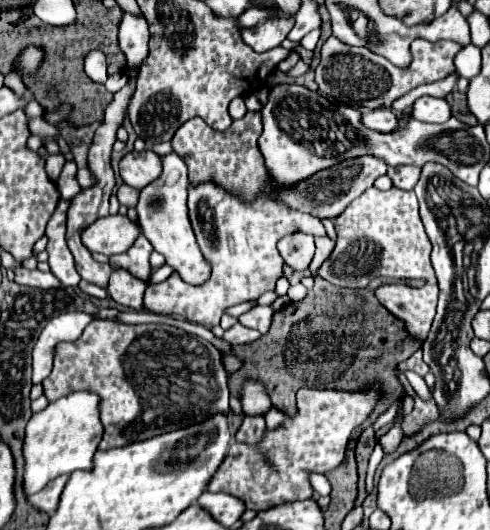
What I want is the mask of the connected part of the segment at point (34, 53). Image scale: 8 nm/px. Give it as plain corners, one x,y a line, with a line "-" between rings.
28,47
18,61
18,67
22,72
36,72
36,67
42,63
44,51
40,47

